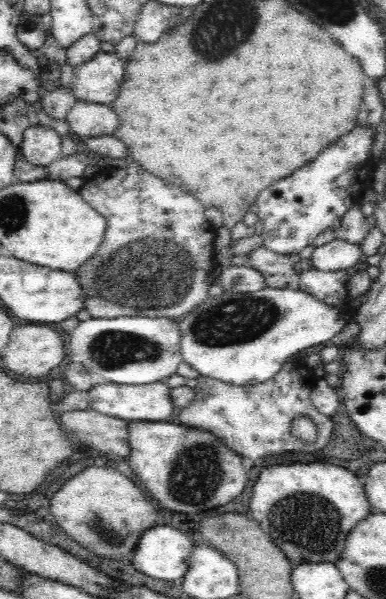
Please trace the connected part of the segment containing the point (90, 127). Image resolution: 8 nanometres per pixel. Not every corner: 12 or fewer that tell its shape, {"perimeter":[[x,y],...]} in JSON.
{"perimeter":[[78,100],[64,123],[80,138],[112,136],[109,105]]}

